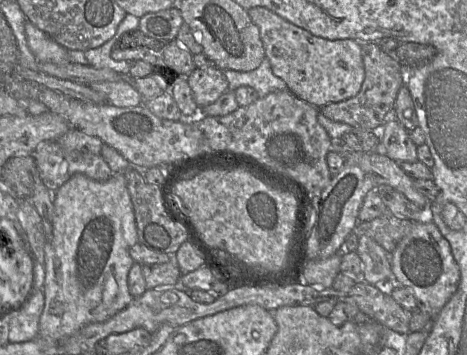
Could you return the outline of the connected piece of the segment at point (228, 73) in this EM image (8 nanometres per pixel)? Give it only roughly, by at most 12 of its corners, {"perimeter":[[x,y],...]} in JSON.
{"perimeter":[[266,57],[252,71],[223,70],[228,91],[255,89],[259,98],[288,90]]}

